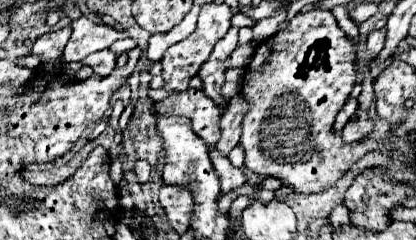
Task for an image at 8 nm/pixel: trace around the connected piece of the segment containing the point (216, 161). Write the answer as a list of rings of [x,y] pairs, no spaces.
[[[209,146],[209,148],[211,148],[209,152],[211,152],[211,158],[213,158],[213,166],[215,166],[215,170],[217,170],[219,178],[221,178],[221,190],[223,190],[223,192],[229,192],[229,190],[245,184],[243,172],[241,172],[239,168],[235,168],[235,166],[229,162],[229,158],[223,156],[221,152],[217,152],[213,146]]]

